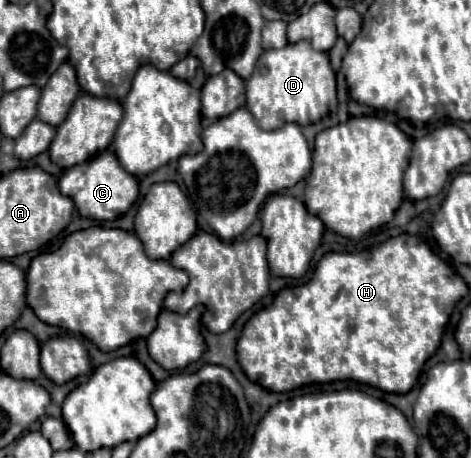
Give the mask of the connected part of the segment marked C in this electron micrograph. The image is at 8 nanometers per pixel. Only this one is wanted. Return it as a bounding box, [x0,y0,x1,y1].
[60,149,138,221]

